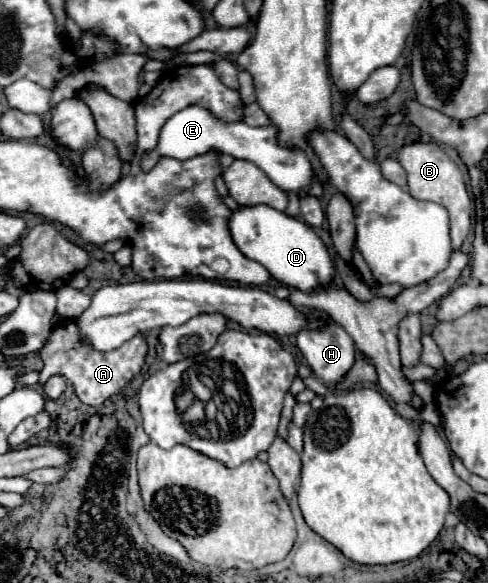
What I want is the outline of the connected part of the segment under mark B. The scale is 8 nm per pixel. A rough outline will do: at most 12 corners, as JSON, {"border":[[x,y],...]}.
{"border":[[437,143],[399,151],[409,193],[443,205],[451,243],[471,229],[463,173]]}

